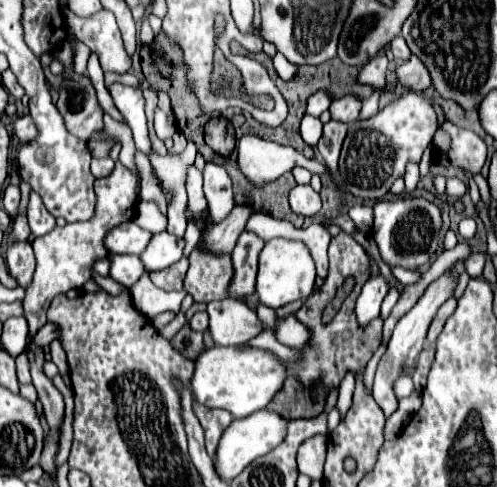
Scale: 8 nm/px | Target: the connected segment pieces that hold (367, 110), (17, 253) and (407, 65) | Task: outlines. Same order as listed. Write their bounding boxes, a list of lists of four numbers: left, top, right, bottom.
[[358,88,380,120],[6,242,34,288],[396,54,430,92]]

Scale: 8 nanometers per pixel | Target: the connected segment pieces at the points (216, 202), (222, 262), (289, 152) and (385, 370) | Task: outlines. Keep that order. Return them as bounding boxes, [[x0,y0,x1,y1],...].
[[204,164,234,222],[184,246,232,302],[238,136,328,188],[372,260,466,417]]

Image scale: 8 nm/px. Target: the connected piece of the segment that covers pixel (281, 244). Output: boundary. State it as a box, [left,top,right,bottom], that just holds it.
[256,238,316,308]

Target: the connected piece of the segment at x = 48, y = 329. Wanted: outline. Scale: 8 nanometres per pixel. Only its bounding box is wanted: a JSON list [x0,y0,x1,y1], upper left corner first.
[32,324,58,348]

